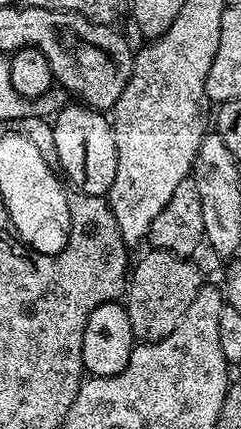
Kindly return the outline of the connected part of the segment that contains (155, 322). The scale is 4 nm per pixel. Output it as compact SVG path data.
M151 249L136 265L134 262L125 286L125 304L136 342L154 343L165 339L181 323L181 315L189 311L189 303L197 299L197 291L205 284L202 271L193 262L164 249Z

